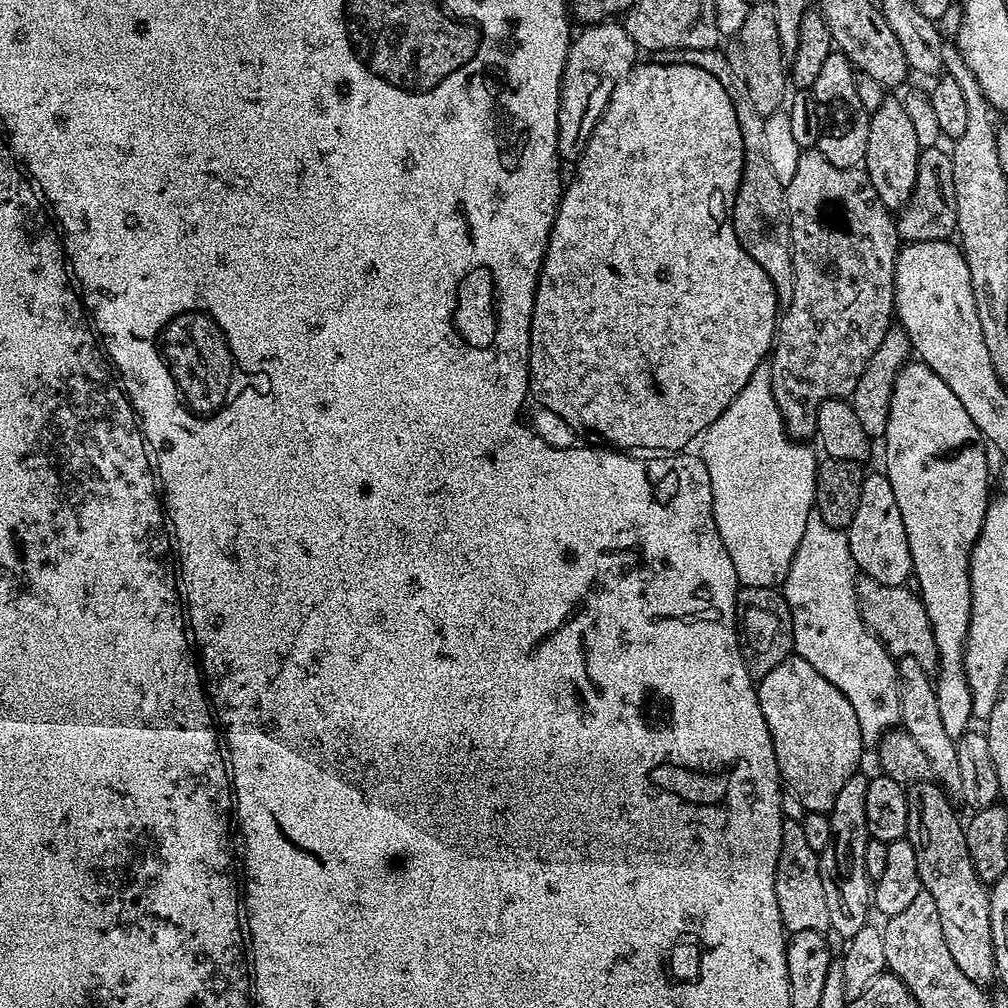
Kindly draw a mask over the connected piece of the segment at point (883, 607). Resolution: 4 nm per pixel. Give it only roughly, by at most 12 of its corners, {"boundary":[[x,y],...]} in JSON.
{"boundary":[[856,578],[864,624],[892,657],[937,667],[926,606],[911,587]]}

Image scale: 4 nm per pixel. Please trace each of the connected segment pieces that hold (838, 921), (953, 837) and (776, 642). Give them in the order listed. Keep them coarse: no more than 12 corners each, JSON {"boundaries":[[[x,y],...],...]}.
{"boundaries":[[[852,776],[834,798],[819,853],[830,929],[869,923],[866,790]],[[932,780],[908,793],[907,840],[954,962],[997,979],[990,891]],[[741,587],[744,665],[759,682],[793,655],[791,607],[779,587]]]}

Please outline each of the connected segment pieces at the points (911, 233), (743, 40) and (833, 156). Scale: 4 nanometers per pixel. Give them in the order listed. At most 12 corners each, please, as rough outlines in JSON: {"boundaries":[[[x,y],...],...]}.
{"boundaries":[[[925,147],[908,204],[895,217],[901,241],[956,232],[951,155]],[[753,3],[727,37],[739,103],[785,103],[786,58],[772,3]],[[834,50],[810,89],[815,149],[839,168],[866,158],[870,113],[857,75]]]}

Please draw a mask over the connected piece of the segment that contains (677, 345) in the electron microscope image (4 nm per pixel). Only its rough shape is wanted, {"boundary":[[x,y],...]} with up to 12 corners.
{"boundary":[[637,63],[565,183],[531,399],[676,454],[765,363],[725,81]]}

